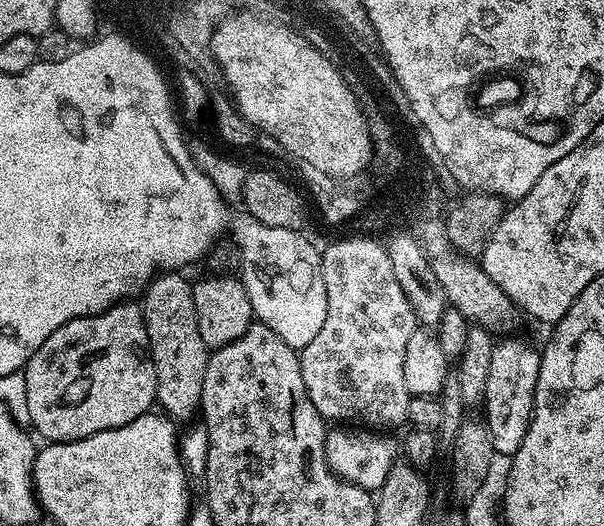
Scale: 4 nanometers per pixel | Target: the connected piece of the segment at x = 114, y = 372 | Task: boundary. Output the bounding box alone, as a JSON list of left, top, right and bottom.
[24,300,158,444]

